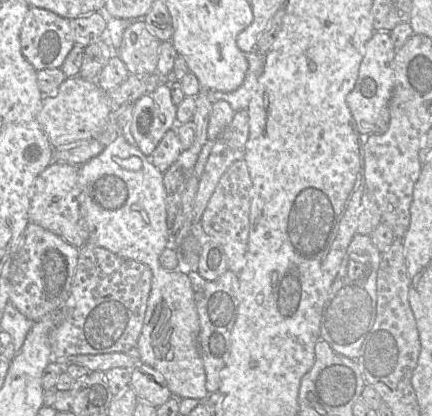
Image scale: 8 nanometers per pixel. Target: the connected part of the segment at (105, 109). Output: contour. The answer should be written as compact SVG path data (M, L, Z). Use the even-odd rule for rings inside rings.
M75 76L66 79L53 94L43 97L37 121L52 147L56 149L96 137L105 128L113 109L108 92L95 80Z

